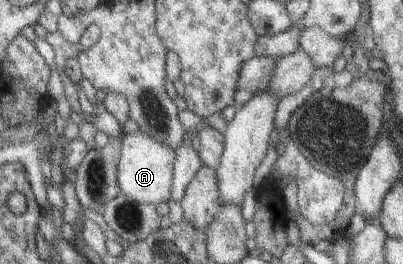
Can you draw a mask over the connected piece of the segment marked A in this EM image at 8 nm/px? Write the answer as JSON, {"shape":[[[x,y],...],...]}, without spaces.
{"shape":[[[142,131],[133,134],[123,133],[121,137],[121,151],[117,165],[117,186],[119,193],[133,200],[154,204],[168,202],[171,199],[171,185],[173,182],[173,165],[177,158],[177,151]]]}

